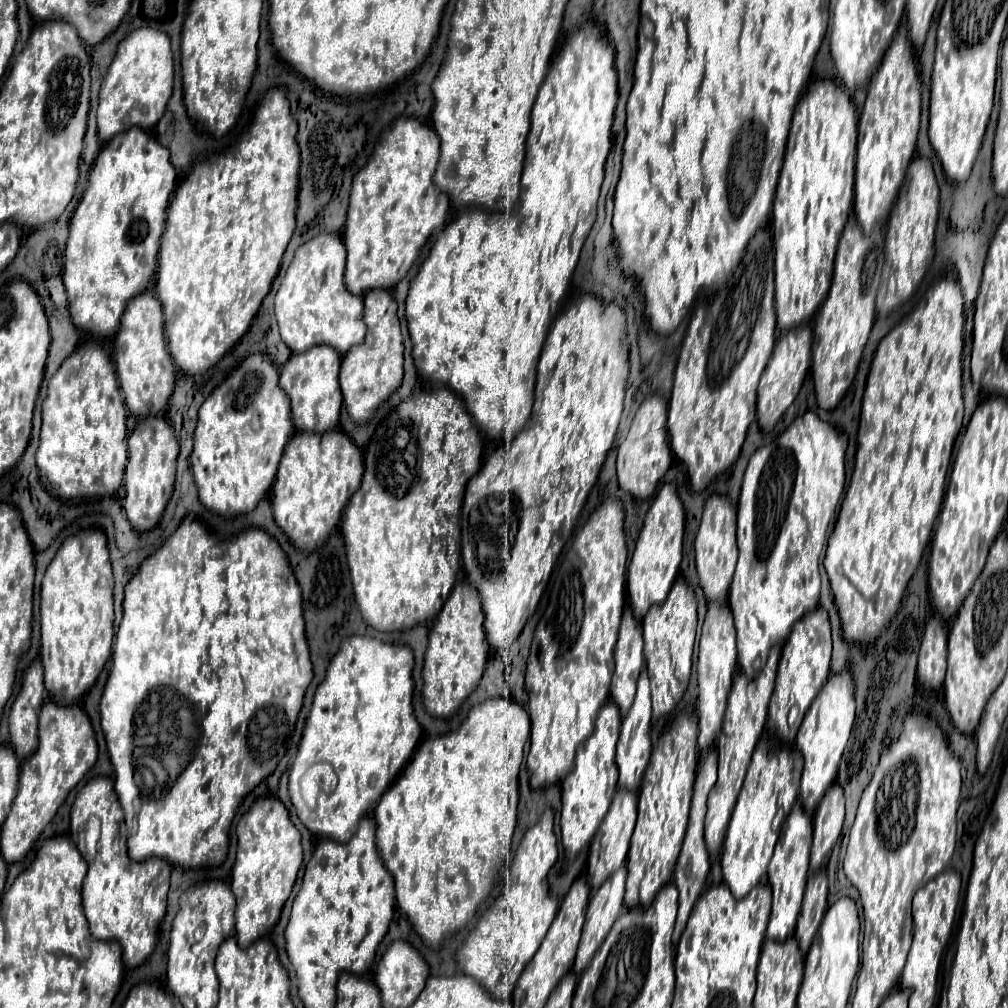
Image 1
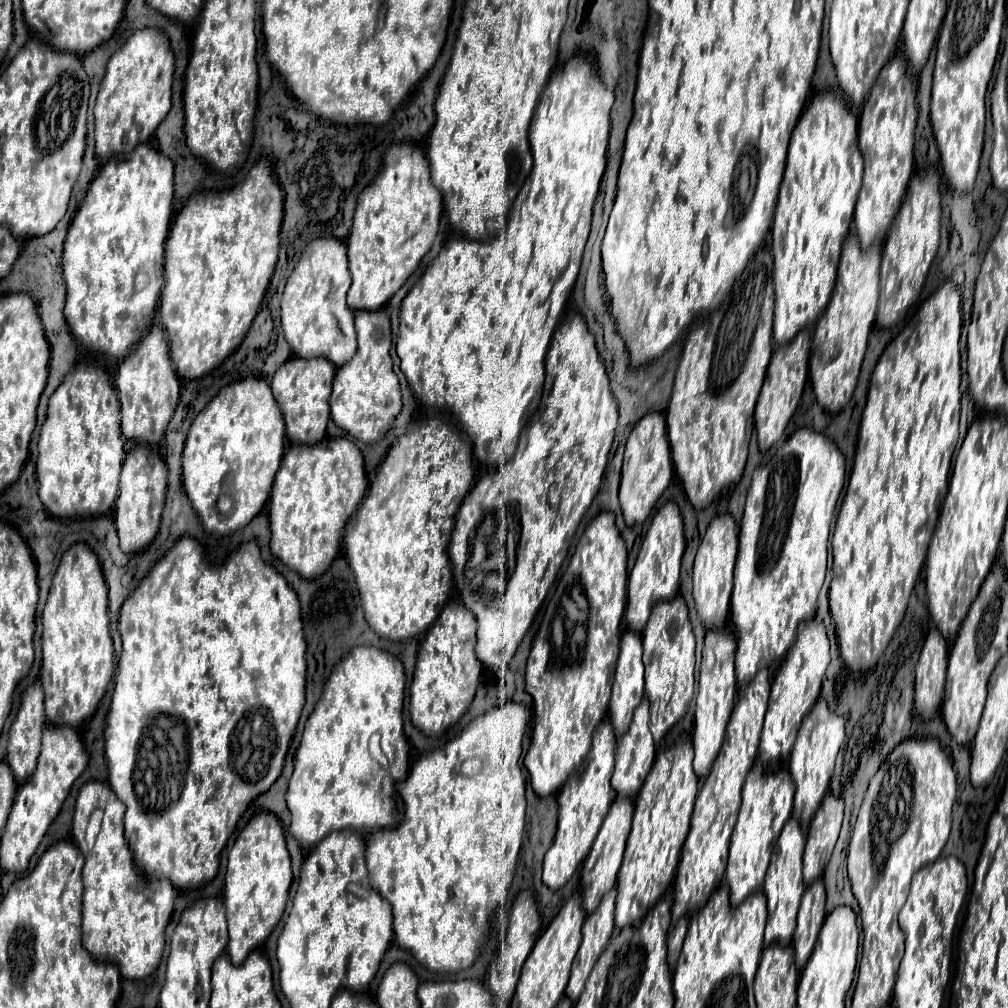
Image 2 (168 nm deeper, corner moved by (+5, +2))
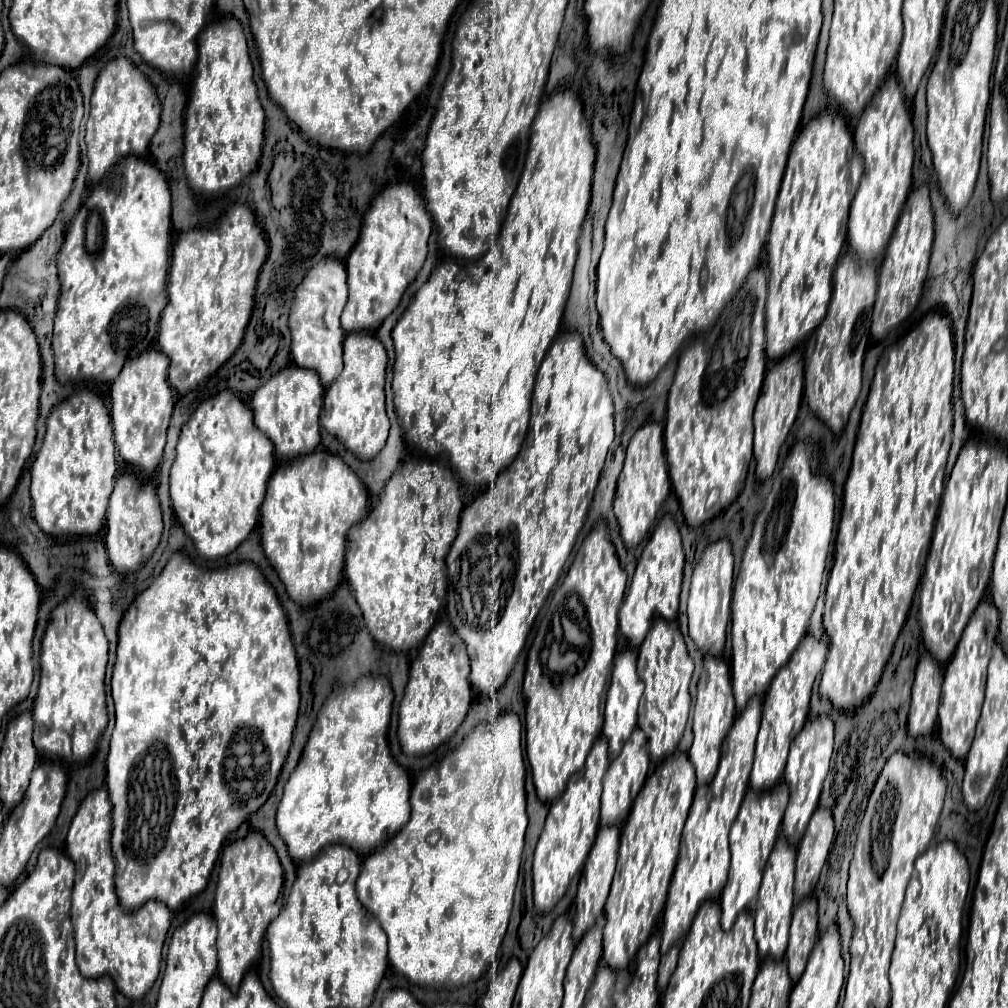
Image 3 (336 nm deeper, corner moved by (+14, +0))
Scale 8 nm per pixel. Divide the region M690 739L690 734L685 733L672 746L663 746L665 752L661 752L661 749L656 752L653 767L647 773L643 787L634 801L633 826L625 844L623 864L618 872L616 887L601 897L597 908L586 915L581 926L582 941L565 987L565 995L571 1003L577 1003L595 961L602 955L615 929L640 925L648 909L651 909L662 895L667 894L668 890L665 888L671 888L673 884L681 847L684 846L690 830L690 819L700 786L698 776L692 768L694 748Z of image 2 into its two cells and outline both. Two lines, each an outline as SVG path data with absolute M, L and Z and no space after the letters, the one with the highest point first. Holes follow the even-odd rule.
M685 733L672 746L663 746L665 752L657 750L653 767L634 801L633 826L625 844L623 864L616 882L616 929L640 925L648 909L667 894L665 888L671 888L673 884L700 786L692 768L694 748L690 739L690 734Z
M616 887L604 894L597 908L591 914L586 915L581 926L582 941L571 967L568 984L565 987L565 995L571 1000L571 1003L577 1003L595 961L599 955L602 955L608 940L616 929L614 911L617 894Z

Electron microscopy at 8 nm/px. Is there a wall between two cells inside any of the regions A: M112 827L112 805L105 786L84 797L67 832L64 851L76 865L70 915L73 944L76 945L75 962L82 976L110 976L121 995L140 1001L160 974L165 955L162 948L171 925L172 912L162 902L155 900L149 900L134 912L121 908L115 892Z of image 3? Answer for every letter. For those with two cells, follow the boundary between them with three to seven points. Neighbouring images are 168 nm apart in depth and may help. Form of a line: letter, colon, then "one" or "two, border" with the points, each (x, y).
A: one

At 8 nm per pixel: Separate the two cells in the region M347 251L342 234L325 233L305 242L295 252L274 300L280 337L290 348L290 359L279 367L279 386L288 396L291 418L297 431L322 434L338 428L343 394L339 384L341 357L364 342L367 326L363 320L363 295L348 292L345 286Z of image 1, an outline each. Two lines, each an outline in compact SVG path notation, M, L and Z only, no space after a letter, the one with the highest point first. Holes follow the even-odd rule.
M339 233L315 236L295 252L273 303L280 337L291 353L302 353L314 346L327 345L344 357L352 347L364 342L367 326L363 320L363 295L351 294L345 286L346 260L346 247Z
M327 345L314 346L302 353L291 353L290 359L279 367L279 386L288 396L291 418L297 431L312 431L322 434L338 428L340 411L343 407L343 394L339 384L341 354Z

